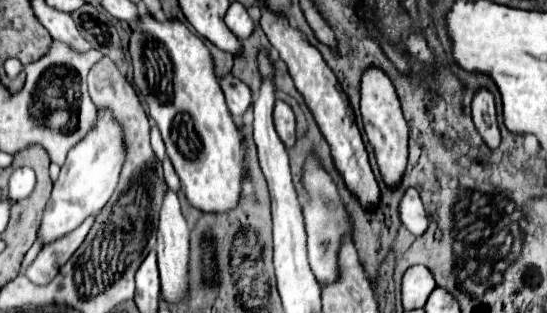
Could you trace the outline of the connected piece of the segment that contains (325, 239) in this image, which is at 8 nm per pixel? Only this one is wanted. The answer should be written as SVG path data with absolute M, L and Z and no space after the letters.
M308 157L304 163L304 175L302 175L306 189L308 189L308 203L302 207L304 221L306 221L306 233L308 233L308 261L310 267L320 281L334 281L336 279L336 251L340 237L344 233L350 233L348 227L348 215L344 211L344 205L338 197L336 185L332 183L330 175L320 167L320 163L314 157Z

